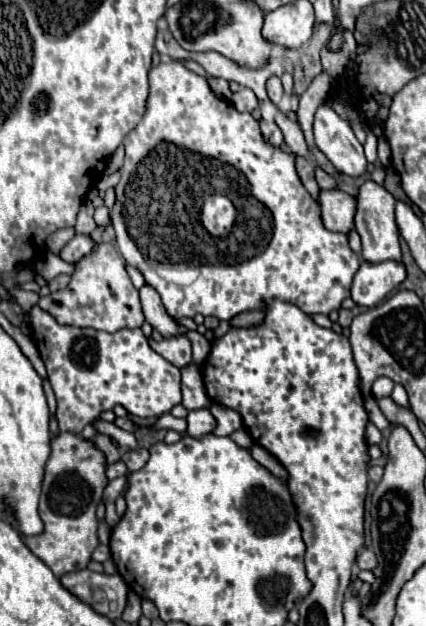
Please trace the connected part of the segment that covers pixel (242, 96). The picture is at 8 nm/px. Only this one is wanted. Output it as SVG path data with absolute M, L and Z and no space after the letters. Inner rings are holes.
M241 88L239 92L235 92L233 98L231 98L231 102L233 102L233 106L239 112L253 112L257 108L257 104L259 104L257 98L255 98L255 94L249 88Z

